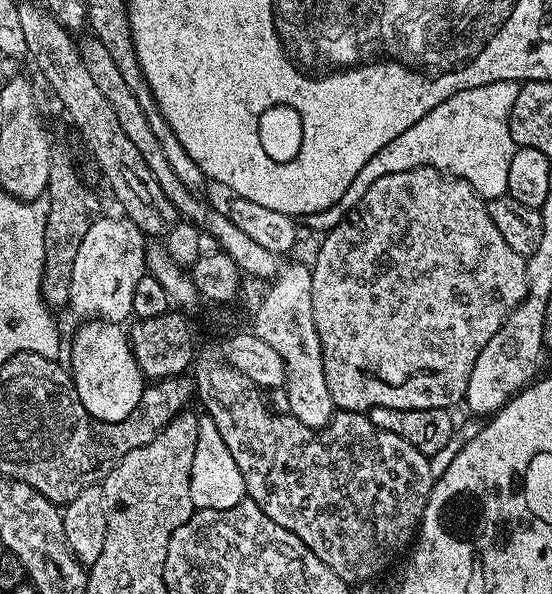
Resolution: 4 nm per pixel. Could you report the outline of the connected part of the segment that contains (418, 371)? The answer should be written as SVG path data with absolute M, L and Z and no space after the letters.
M422 165L416 169L409 171L397 171L393 175L385 175L381 179L377 179L377 183L373 183L373 187L369 187L369 191L365 191L365 195L361 199L361 203L357 203L357 207L353 212L348 213L344 217L342 223L337 227L326 230L323 242L319 245L319 254L315 257L315 265L311 269L311 294L313 295L313 323L317 323L317 335L321 339L321 351L323 352L323 366L325 367L325 383L329 383L329 395L333 399L336 410L347 410L349 412L359 412L366 414L373 407L393 407L394 409L446 409L450 410L451 405L455 405L464 400L467 396L467 384L469 383L469 375L473 375L473 363L477 363L477 355L481 355L481 351L485 351L485 347L489 343L489 339L493 339L493 335L497 335L497 331L505 323L505 319L509 313L512 313L525 298L527 298L527 258L521 256L517 251L513 251L513 247L509 247L509 243L505 243L505 239L501 235L501 231L497 231L497 223L493 223L493 219L489 215L484 198L476 193L475 188L468 183L462 181L459 177L449 177L442 173L439 169L433 169L429 165Z

